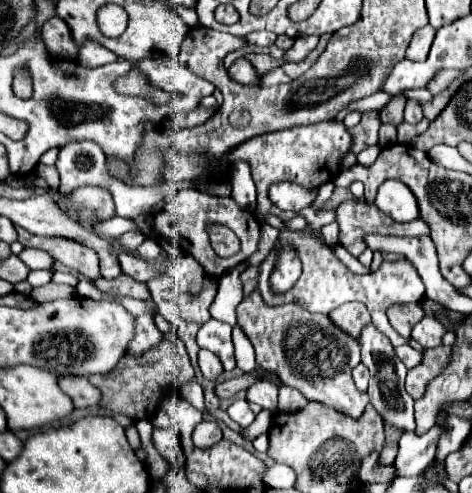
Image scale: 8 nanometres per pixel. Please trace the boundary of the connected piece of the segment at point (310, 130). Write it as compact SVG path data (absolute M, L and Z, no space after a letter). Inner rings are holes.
M321 122L315 126L295 126L295 128L277 130L277 132L269 132L269 134L251 138L251 140L243 142L241 146L235 146L227 154L227 162L249 160L251 170L253 170L253 180L257 186L255 210L263 218L265 218L265 214L273 214L287 222L287 220L295 218L297 214L275 208L275 204L267 196L269 186L279 180L289 180L289 182L297 182L305 188L319 188L325 182L335 180L335 176L339 174L339 160L349 148L351 148L351 136L341 122Z

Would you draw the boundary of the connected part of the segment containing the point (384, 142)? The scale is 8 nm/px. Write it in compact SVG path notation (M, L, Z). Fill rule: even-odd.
M381 124L379 146L391 146L395 142L397 142L397 128L393 128L391 124Z

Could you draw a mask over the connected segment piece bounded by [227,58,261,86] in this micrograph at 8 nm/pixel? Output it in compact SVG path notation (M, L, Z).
M245 58L235 60L227 72L229 72L229 76L231 76L235 82L241 82L241 84L255 84L255 86L261 84L261 80L255 78L255 68L253 68Z

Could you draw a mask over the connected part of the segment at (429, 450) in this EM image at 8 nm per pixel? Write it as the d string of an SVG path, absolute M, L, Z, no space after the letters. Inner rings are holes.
M433 426L425 434L405 432L399 438L399 454L395 460L395 468L399 476L415 476L431 458L435 458L435 442L439 440L439 426Z

